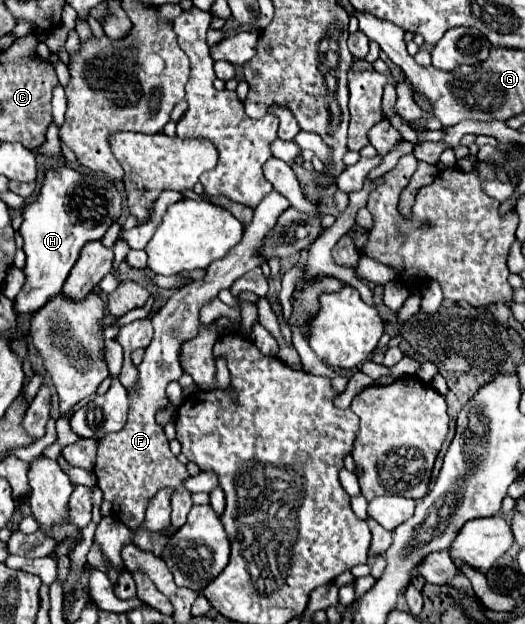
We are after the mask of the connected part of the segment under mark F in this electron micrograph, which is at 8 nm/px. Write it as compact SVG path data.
M275 188L259 202L255 208L251 224L243 228L243 238L229 254L221 260L215 260L209 268L203 280L195 280L193 284L183 286L181 290L175 290L167 304L157 310L157 314L151 318L155 336L153 342L147 346L143 362L139 364L139 378L137 384L127 388L129 390L129 414L127 422L119 432L105 434L99 438L99 450L97 450L97 464L95 464L95 474L97 474L97 486L103 492L103 498L113 504L113 516L121 520L129 530L135 532L132 541L139 550L151 552L161 558L171 534L162 534L161 531L151 532L144 526L145 510L151 498L161 490L161 488L171 488L173 495L171 499L171 523L167 529L177 532L189 514L189 508L193 506L189 490L183 486L183 482L189 478L189 472L185 464L181 464L173 452L169 450L169 440L163 432L163 426L157 424L155 416L159 410L167 406L167 394L165 388L169 382L179 380L183 374L183 368L179 364L179 352L181 346L195 338L199 332L199 308L217 298L219 290L231 288L231 284L241 278L245 272L261 266L265 258L261 256L261 246L269 230L277 224L281 212L289 208L289 200L279 194Z

